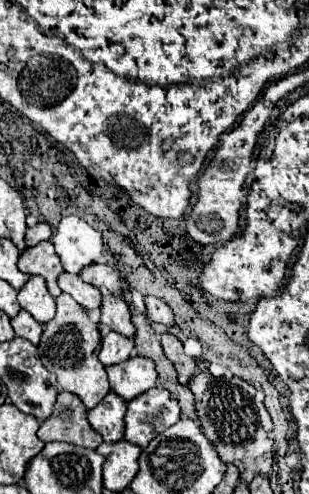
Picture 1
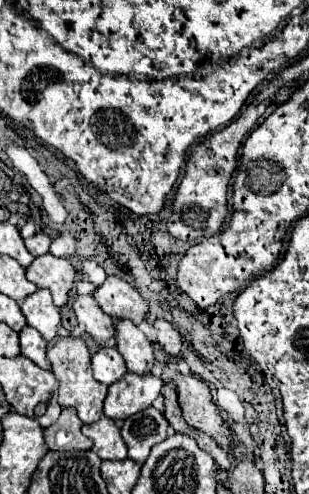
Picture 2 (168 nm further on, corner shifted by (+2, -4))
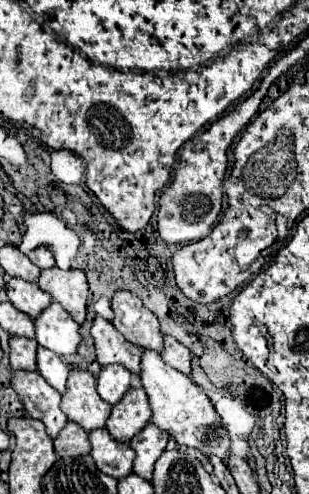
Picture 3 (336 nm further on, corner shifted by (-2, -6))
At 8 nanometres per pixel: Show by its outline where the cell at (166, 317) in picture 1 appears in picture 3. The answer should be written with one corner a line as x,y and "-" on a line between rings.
164,336
164,350
162,350
162,360
176,368
182,374
190,374
190,350
182,346
176,338

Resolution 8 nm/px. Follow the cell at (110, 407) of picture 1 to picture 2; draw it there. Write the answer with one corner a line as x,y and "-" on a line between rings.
100,418
98,422
84,424
82,434
88,436
94,446
92,450
102,458
102,460
122,460
126,458
126,444
120,436
120,428
112,418

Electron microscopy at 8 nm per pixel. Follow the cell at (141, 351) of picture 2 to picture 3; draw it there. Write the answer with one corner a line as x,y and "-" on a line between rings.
142,350
142,384
150,398
150,406
154,410
152,422
168,432
180,446
188,446
198,450
204,456
218,456
228,466
230,458
230,434
220,424
218,414
206,396
206,392
196,386
188,376
170,368
162,362
162,358
152,350

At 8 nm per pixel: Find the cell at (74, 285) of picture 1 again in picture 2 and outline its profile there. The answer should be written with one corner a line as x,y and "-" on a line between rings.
74,296
74,312
78,318
78,324
94,336
94,340
100,346
106,346
106,342
114,336
114,320
108,314
102,314
100,306
94,302
92,296

